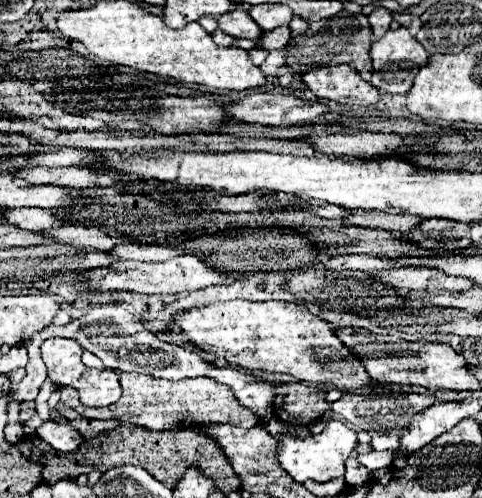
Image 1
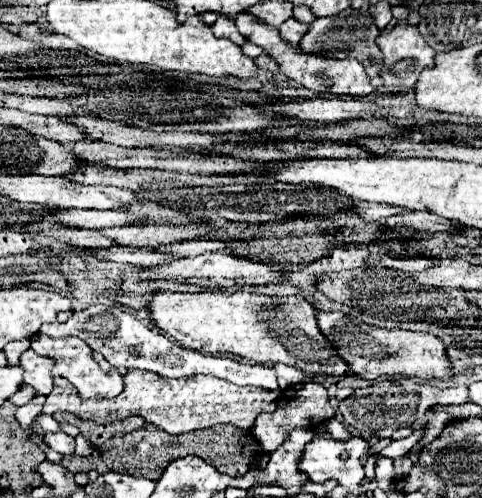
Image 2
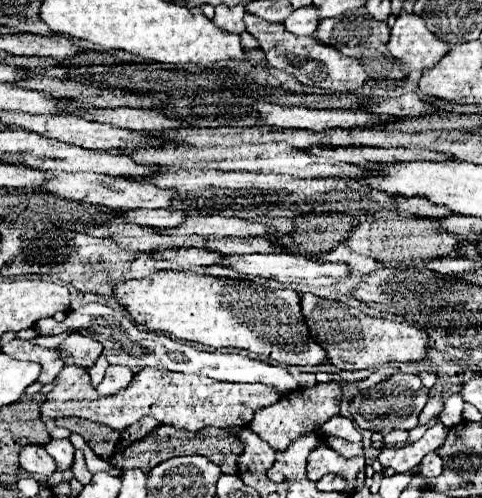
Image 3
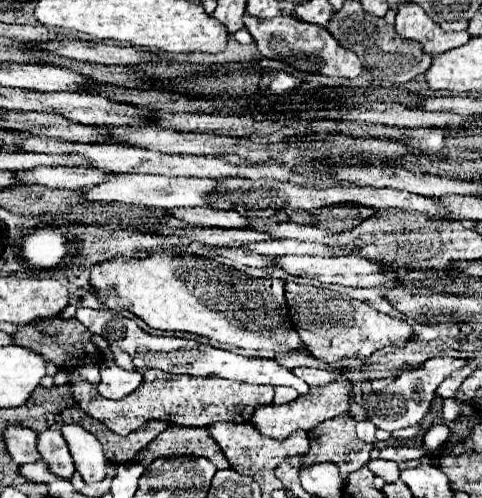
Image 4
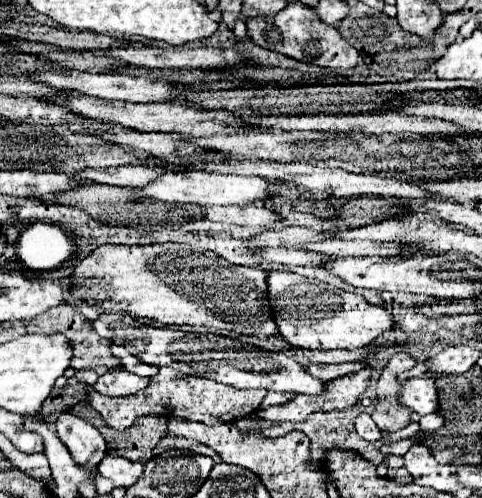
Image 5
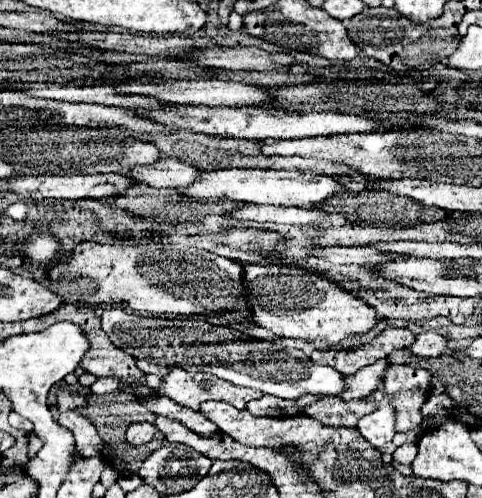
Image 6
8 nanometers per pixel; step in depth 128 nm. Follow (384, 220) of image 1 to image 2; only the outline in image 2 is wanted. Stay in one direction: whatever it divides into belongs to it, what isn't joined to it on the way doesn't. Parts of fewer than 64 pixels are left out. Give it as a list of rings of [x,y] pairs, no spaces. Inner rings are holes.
[[[404,212],[398,216],[390,216],[386,218],[388,226],[406,226],[412,228],[416,232],[456,232],[460,228],[460,224],[444,220],[442,216],[430,214],[430,212]]]

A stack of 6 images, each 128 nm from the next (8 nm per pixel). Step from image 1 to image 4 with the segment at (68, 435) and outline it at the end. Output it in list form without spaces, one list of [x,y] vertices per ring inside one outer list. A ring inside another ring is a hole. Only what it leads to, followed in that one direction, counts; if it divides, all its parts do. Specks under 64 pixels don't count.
[[[46,428],[38,434],[38,452],[54,474],[60,474],[64,478],[70,478],[74,474],[72,456],[58,428]]]

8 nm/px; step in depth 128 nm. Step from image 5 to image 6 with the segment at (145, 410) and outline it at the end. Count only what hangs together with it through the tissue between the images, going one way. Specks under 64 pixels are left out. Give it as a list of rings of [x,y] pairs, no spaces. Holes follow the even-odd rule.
[[[180,366],[170,368],[170,374],[164,376],[164,382],[156,392],[192,410],[196,410],[204,400],[224,400],[236,408],[244,408],[248,400],[262,396],[252,388],[218,380],[206,372],[188,372]]]

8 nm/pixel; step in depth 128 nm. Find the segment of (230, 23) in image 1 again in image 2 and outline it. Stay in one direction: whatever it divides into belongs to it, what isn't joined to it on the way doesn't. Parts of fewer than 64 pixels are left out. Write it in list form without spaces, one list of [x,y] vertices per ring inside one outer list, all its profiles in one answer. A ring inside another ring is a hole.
[[[248,12],[238,14],[234,18],[234,22],[236,22],[240,34],[246,40],[262,46],[264,52],[278,62],[282,74],[296,80],[304,88],[314,90],[316,94],[330,92],[330,94],[350,94],[350,96],[368,96],[368,94],[374,92],[370,78],[368,78],[368,74],[364,72],[364,66],[358,60],[328,60],[328,58],[322,58],[322,56],[308,56],[308,52],[300,52],[298,46],[292,46],[286,40],[282,40],[278,28],[272,28],[272,26],[264,24],[262,20],[256,20]]]

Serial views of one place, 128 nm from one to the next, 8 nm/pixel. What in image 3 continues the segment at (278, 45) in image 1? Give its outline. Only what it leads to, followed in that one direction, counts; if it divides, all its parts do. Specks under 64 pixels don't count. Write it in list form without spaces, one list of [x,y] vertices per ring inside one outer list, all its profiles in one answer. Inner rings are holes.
[[[304,6],[294,10],[288,20],[284,20],[284,26],[294,32],[296,36],[312,36],[316,32],[316,24],[320,22],[320,18],[316,16],[316,6]]]

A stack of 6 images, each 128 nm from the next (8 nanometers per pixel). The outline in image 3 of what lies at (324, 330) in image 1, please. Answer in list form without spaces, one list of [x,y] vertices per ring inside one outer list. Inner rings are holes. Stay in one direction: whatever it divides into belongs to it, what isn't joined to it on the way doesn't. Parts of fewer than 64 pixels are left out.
[[[158,270],[140,280],[118,280],[114,282],[114,296],[132,318],[154,332],[166,332],[174,338],[198,342],[212,348],[242,348],[256,354],[262,354],[270,360],[278,360],[280,364],[322,364],[326,362],[324,350],[310,338],[308,326],[300,314],[300,294],[292,288],[266,288],[252,280],[232,280],[232,278],[216,278],[174,270]]]

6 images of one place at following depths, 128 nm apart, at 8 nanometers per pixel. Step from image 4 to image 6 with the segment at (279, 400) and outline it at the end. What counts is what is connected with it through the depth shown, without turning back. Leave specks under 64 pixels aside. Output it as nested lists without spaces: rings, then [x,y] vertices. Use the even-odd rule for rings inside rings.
[[[264,394],[260,400],[250,400],[246,404],[246,410],[254,416],[272,416],[272,418],[286,418],[302,412],[298,400],[284,400],[268,394]]]

